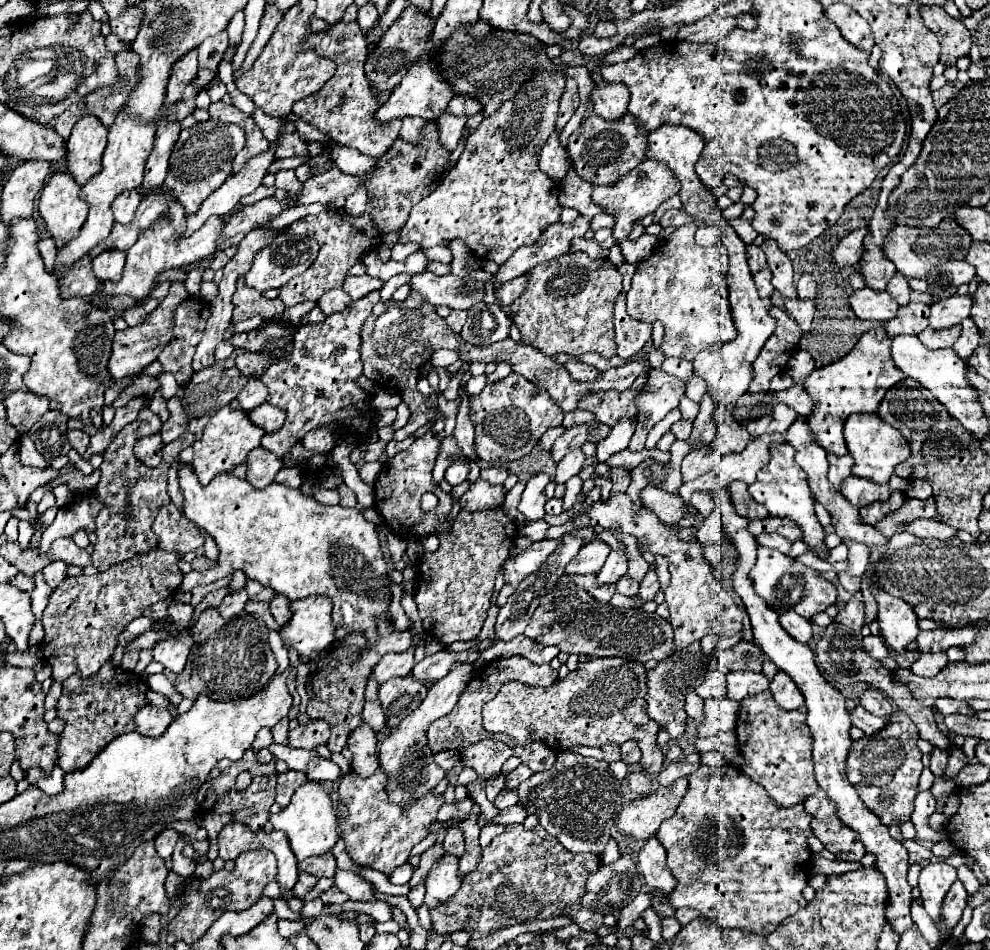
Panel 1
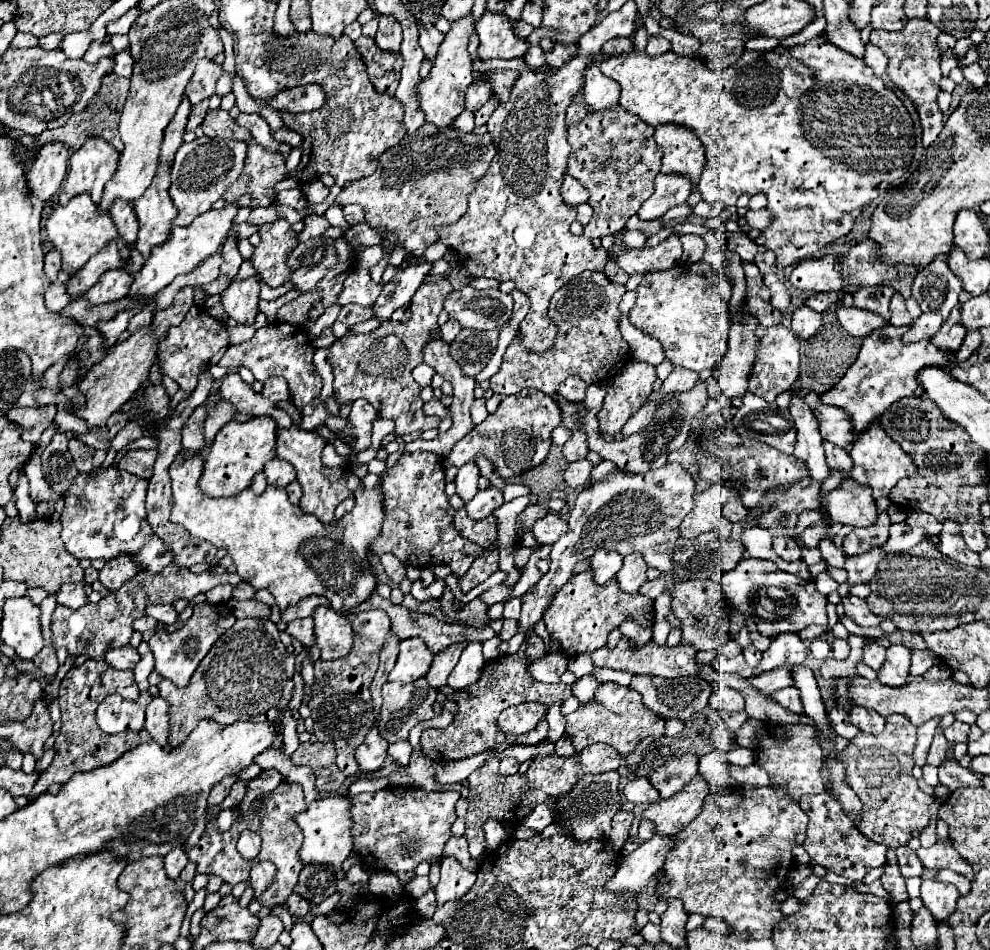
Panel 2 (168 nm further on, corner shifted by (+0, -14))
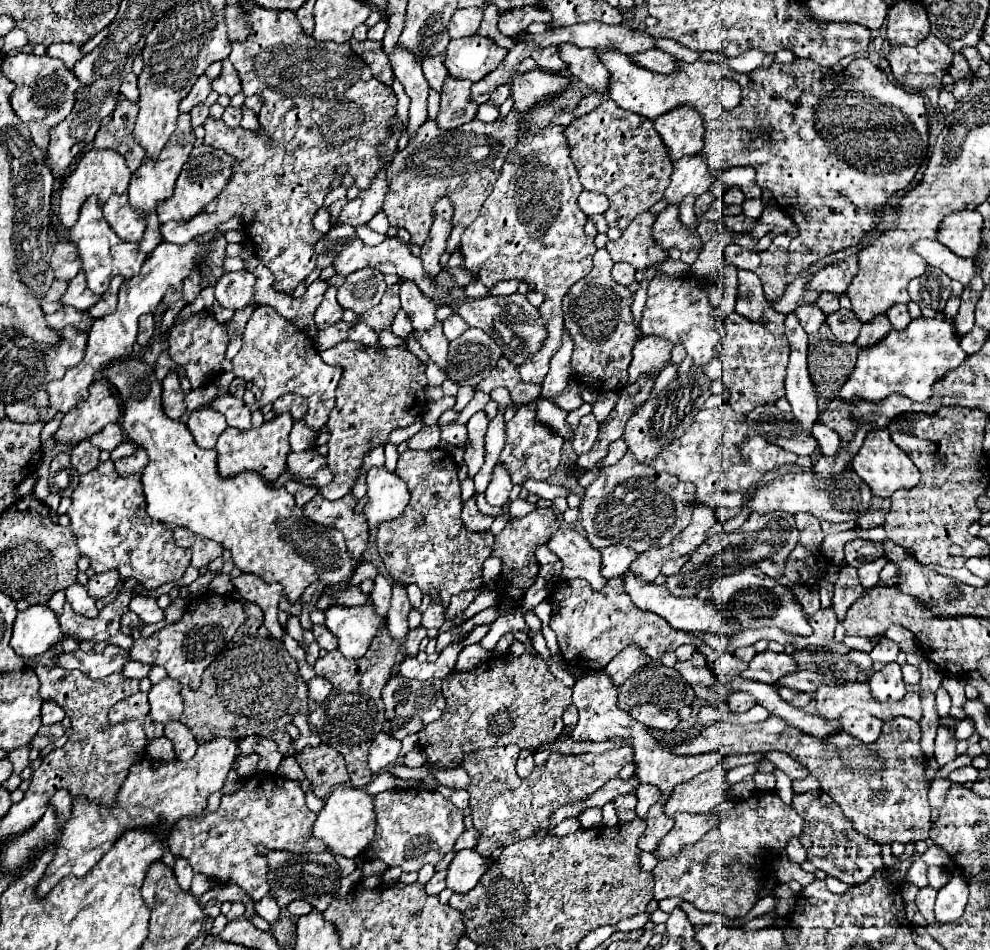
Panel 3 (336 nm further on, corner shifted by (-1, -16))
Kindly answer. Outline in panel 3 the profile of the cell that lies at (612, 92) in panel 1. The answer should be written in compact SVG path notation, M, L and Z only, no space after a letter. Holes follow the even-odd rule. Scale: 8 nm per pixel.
M564 44L562 48L562 60L570 66L570 72L578 76L592 92L608 94L610 86L610 72L604 68L604 64L598 60L596 50L592 48L576 48L574 44Z

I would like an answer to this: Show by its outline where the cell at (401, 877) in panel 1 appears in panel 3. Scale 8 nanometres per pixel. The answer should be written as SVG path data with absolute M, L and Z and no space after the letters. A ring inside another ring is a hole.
M438 872L438 874L434 874L434 876L432 876L432 880L424 884L426 894L428 894L428 896L436 896L436 894L440 894L440 892L446 888L444 878L446 878L446 872Z

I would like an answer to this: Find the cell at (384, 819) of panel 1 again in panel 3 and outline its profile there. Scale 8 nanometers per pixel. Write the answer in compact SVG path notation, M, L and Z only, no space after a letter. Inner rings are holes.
M420 788L420 792L410 790L386 790L382 794L374 796L374 812L376 812L376 836L364 850L366 858L370 860L382 860L390 868L400 866L404 872L418 872L424 864L438 864L454 846L456 838L464 832L462 824L462 810L458 810L454 804L446 802L440 792L432 792L426 788Z

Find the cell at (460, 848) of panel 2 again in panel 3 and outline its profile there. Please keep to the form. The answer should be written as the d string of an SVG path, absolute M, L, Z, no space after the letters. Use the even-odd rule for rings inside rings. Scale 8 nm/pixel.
M470 828L470 830L462 832L462 836L454 844L454 852L464 850L464 848L474 848L476 846L476 840L478 840L478 830L476 828Z

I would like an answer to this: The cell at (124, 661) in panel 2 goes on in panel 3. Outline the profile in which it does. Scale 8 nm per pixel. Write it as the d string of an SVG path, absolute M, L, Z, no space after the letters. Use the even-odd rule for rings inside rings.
M106 644L106 648L100 654L94 652L82 652L76 650L72 654L60 654L58 656L58 666L66 668L66 670L82 670L84 674L88 674L90 678L106 678L114 672L122 672L124 664L130 660L128 652L120 646L114 644Z

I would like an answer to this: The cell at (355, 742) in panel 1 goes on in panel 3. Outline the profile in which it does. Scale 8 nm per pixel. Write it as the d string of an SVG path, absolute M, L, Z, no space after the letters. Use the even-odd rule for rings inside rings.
M378 732L372 740L370 754L368 754L368 768L372 774L378 774L394 764L394 760L400 756L400 740L390 738L384 732Z

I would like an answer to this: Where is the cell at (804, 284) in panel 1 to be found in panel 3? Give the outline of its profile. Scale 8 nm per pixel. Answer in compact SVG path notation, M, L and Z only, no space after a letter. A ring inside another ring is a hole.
M824 292L824 294L820 294L816 306L828 316L828 314L832 314L832 312L836 312L836 310L840 308L840 304L838 304L838 296L834 296L834 294L830 294L830 292Z

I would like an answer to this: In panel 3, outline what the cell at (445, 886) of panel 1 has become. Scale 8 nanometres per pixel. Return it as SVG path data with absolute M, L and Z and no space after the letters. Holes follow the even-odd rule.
M460 850L456 852L456 856L452 858L450 866L448 866L448 876L446 876L446 888L450 888L452 892L458 894L466 894L470 892L480 876L488 870L490 860L476 856L476 850Z

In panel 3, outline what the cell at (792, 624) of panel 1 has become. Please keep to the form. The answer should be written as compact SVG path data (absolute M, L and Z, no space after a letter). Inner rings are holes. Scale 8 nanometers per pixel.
M764 650L752 658L748 670L742 672L742 676L748 680L756 680L756 682L776 684L778 678L782 678L784 674L796 672L796 670L798 670L798 664L792 654Z

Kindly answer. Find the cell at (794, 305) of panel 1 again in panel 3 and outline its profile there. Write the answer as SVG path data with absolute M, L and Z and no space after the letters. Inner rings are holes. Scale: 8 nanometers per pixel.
M814 304L800 306L800 308L794 310L794 314L798 316L798 320L800 320L800 324L802 324L802 328L804 328L806 334L818 332L818 328L820 328L820 326L824 324L824 320L826 320L824 312L822 312L818 306L814 306Z

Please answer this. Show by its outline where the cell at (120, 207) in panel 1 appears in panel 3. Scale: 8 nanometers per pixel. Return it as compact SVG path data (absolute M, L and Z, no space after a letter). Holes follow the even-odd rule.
M114 194L102 208L106 222L112 226L112 230L122 236L126 242L138 242L142 240L142 234L146 230L146 222L130 208L126 194Z

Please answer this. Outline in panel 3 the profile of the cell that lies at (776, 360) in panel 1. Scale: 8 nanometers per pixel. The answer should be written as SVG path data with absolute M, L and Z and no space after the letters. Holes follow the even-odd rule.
M730 312L724 320L728 332L718 348L722 362L722 382L730 392L730 406L736 414L748 414L760 404L774 404L784 396L784 378L790 346L784 336L766 332L760 324L746 320L744 316Z

